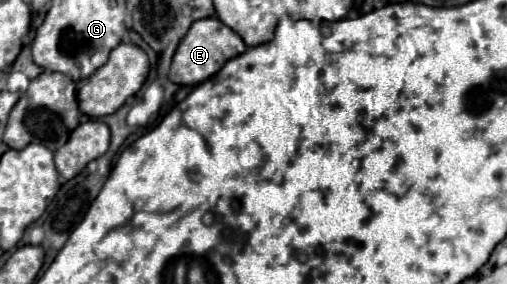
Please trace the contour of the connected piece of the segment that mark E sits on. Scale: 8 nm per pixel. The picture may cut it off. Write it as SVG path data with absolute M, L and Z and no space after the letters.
M211 16L205 20L195 20L173 56L169 80L175 84L185 84L185 86L201 84L227 62L227 52L229 52L229 58L235 58L235 56L243 54L245 50L247 50L247 46L241 40L241 36L237 36L229 26L221 24L221 20L217 16Z

